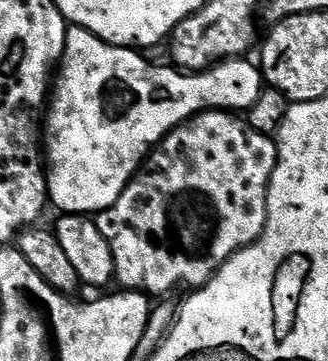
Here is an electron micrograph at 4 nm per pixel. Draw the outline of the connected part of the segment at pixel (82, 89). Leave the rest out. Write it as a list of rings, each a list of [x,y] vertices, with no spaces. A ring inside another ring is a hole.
[[[70,25],[66,30],[66,46],[62,52],[60,68],[56,73],[56,80],[52,85],[52,96],[48,101],[48,112],[44,117],[44,164],[46,166],[46,191],[48,201],[54,205],[62,215],[97,215],[110,209],[120,199],[120,195],[130,186],[134,174],[142,168],[142,162],[161,145],[162,140],[178,126],[186,124],[187,121],[198,116],[199,113],[207,111],[248,111],[260,99],[264,88],[262,70],[257,64],[254,65],[250,59],[235,59],[224,61],[221,65],[215,65],[212,69],[204,69],[200,73],[183,71],[170,65],[153,65],[142,57],[141,52],[133,49],[121,49],[118,45],[110,45],[104,39],[100,39],[92,31],[88,31],[79,25]]]

